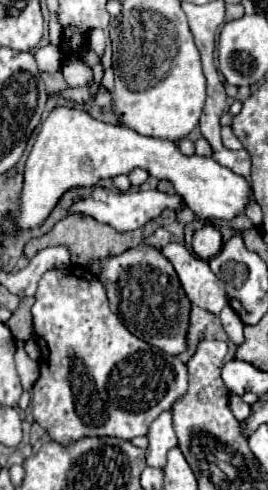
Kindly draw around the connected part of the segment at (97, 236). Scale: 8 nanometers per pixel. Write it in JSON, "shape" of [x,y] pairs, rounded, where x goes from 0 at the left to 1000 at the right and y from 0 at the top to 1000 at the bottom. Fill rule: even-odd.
{"shape":[[[265,435],[243,447],[228,447],[175,480],[138,484],[138,488],[116,488],[93,500],[93,520],[116,529],[116,524],[131,524],[168,504],[243,500],[265,512],[272,541],[295,541],[295,545],[332,549],[347,533],[392,529],[392,524],[422,524],[422,520],[451,520],[459,512],[496,508],[496,504],[519,504],[526,496],[534,496],[534,471],[526,467],[504,467],[504,471],[481,471],[481,476],[437,476],[429,467],[407,467],[407,459],[377,459],[377,455],[347,451],[347,443],[317,443],[302,435]]]}

